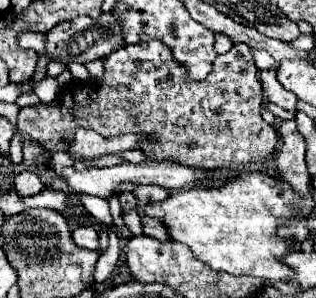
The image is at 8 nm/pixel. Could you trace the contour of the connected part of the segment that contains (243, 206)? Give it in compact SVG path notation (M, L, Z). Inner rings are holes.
M238 172L220 186L194 186L170 192L162 202L150 200L142 212L148 218L158 218L172 240L190 246L194 256L212 270L288 282L294 278L294 272L284 266L280 258L290 252L292 240L278 238L276 228L280 220L296 212L294 200L296 194L286 182L264 172Z

